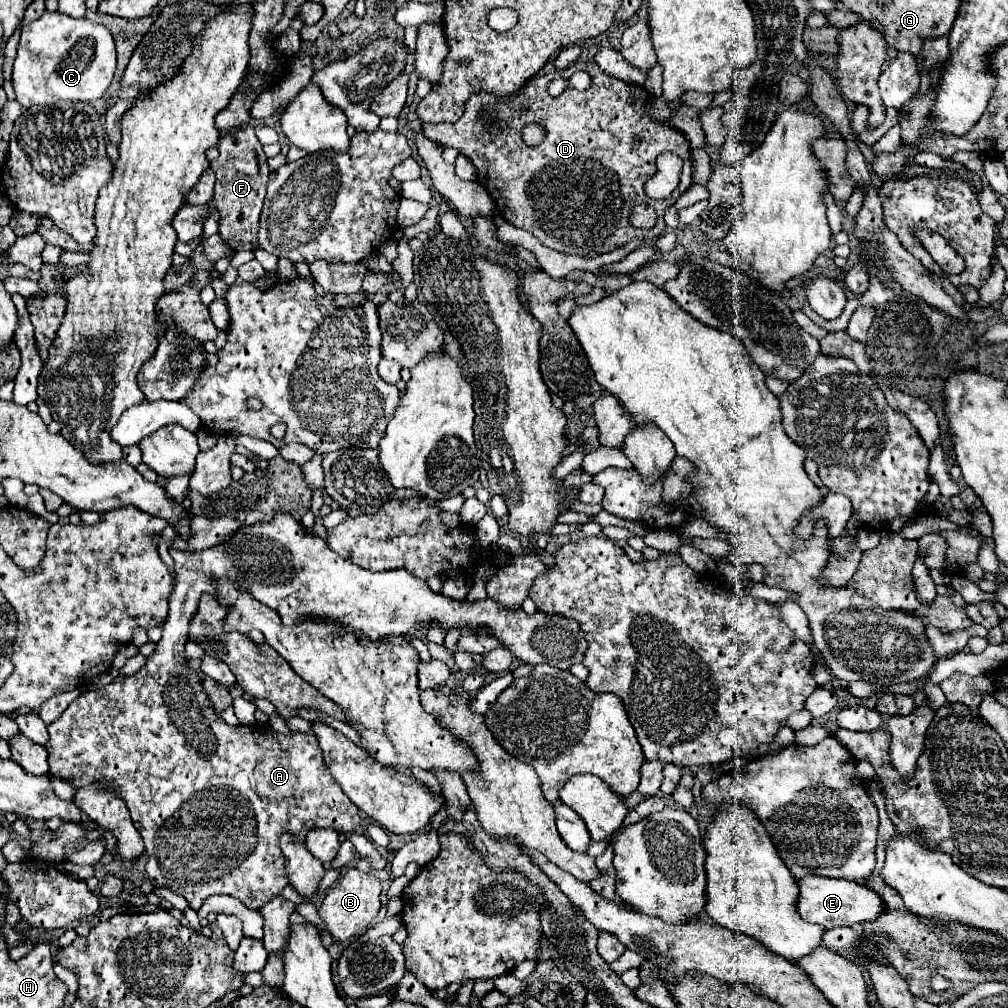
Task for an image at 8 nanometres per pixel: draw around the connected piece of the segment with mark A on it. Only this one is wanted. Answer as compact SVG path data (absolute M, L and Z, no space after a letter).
M276 516L272 518L272 522L266 522L266 524L254 524L254 526L244 526L244 530L238 530L236 536L232 536L228 542L224 542L224 546L216 546L216 550L202 550L202 552L182 552L182 550L174 550L170 548L170 556L174 560L174 574L176 574L176 584L174 584L174 592L170 596L170 612L168 612L168 618L162 626L162 640L156 644L156 652L148 658L146 666L132 674L132 676L118 676L112 684L100 688L100 690L94 690L94 692L84 692L80 694L70 706L68 710L56 720L52 722L52 726L48 726L48 734L50 734L50 740L46 744L46 750L48 750L48 764L50 764L50 774L56 776L56 778L62 778L62 780L68 780L70 784L74 784L76 788L82 788L86 784L102 784L104 788L116 792L124 802L126 802L126 808L132 816L132 822L136 826L136 830L140 832L142 840L144 840L144 846L146 846L146 856L148 856L148 862L146 862L146 874L162 888L168 888L172 890L174 894L180 894L186 898L186 902L190 904L190 908L198 910L204 900L212 894L228 894L228 896L234 896L238 898L244 906L252 908L252 910L260 910L266 902L270 902L274 896L278 896L284 886L288 884L288 878L286 878L286 870L284 870L284 858L282 858L282 850L280 850L280 840L278 836L284 834L284 832L300 832L304 828L308 830L314 830L314 828L332 828L340 834L352 834L358 826L360 826L360 812L358 812L358 806L346 798L346 794L340 790L340 786L336 784L336 780L332 778L332 774L328 772L326 768L326 762L322 758L322 750L318 746L318 740L312 736L312 734L302 734L302 732L290 732L290 734L280 734L276 730L272 730L272 726L268 722L254 722L250 726L228 726L212 708L210 704L210 698L208 694L204 692L202 688L202 680L196 672L192 672L188 668L188 662L184 658L184 644L188 642L188 624L192 620L192 616L196 614L198 610L198 602L200 602L200 596L202 594L216 594L214 586L210 586L210 578L212 576L232 576L234 582L242 588L242 590L248 590L248 594L252 594L256 600L260 602L266 602L266 606L274 608L280 612L282 620L286 626L292 626L296 622L302 622L302 620L318 620L318 622L334 622L336 626L348 626L350 630L360 630L364 632L370 640L378 640L378 642L384 642L386 638L396 638L396 636L404 636L408 638L412 634L412 630L420 628L420 626L438 626L442 632L450 632L454 628L468 628L472 634L478 632L478 628L488 628L486 632L490 636L494 636L504 648L508 648L518 660L526 662L526 664L550 664L554 668L562 668L562 670L568 670L572 664L578 664L584 660L584 654L586 654L586 648L588 648L588 642L580 630L580 624L576 620L568 620L564 616L558 616L558 614L544 614L540 610L536 610L534 614L526 614L522 608L506 608L502 606L500 602L492 600L492 598L484 598L484 600L474 600L474 602L468 602L468 600L454 600L454 598L448 598L440 592L432 592L428 588L428 584L416 576L412 576L410 572L406 570L390 570L390 572L370 572L370 570L364 570L344 558L340 558L336 552L332 552L328 548L328 544L318 538L318 536L308 536L302 528L302 524L298 524L292 516Z

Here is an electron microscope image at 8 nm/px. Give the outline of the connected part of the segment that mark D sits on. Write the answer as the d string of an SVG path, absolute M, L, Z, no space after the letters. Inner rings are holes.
M574 62L566 70L560 70L558 78L568 80L578 70L588 72L592 78L592 84L586 90L576 90L570 86L558 98L554 98L548 94L548 82L556 78L556 72L540 74L532 78L528 86L524 86L520 96L496 100L492 94L478 92L468 100L466 106L470 118L460 118L454 124L422 126L422 132L426 138L442 146L452 146L460 150L464 156L468 156L474 162L480 178L478 182L488 190L488 194L494 198L504 218L512 226L530 232L542 242L542 246L552 248L556 252L594 258L624 246L632 238L642 238L646 242L658 238L666 228L662 218L664 210L672 206L678 200L678 196L684 190L688 190L692 184L692 160L690 160L690 142L680 130L650 120L650 116L646 114L646 106L652 102L652 96L644 88L604 74L596 66L596 62ZM530 122L542 122L546 128L546 138L536 148L530 148L522 142L522 128ZM662 152L678 154L684 160L684 168L676 192L672 192L672 196L666 200L652 200L646 196L644 184L656 172L654 162L656 156ZM648 202L656 210L658 222L652 230L638 230L628 222L628 214L634 206L648 204Z

